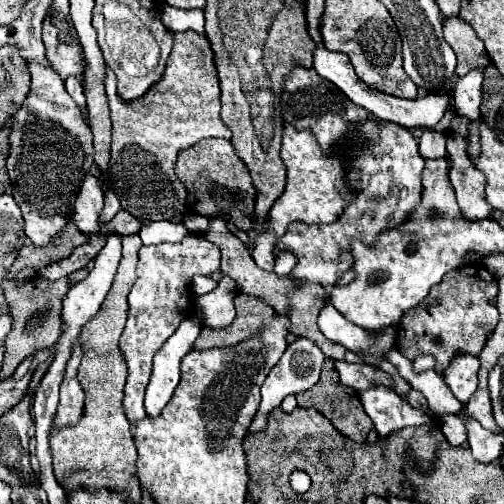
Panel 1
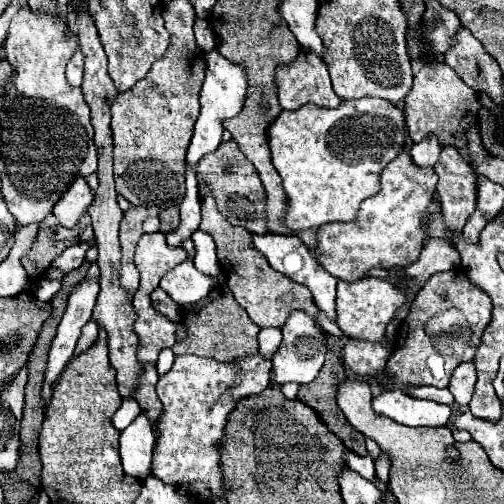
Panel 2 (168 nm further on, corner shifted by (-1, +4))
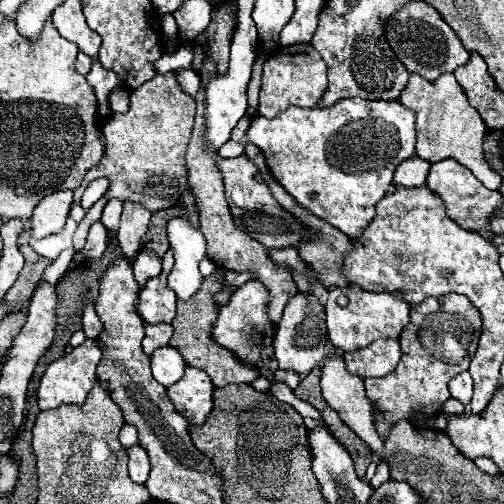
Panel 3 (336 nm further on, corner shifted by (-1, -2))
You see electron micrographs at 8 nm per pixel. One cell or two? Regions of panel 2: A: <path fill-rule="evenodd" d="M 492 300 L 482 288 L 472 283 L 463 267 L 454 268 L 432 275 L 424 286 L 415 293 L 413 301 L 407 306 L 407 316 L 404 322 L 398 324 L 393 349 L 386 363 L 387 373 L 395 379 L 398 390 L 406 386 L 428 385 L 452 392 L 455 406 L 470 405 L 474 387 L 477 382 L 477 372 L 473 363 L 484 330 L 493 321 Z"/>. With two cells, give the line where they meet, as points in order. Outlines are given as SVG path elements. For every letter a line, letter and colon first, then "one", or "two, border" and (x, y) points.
A: two, border (472, 361), (462, 361), (453, 370), (447, 388)

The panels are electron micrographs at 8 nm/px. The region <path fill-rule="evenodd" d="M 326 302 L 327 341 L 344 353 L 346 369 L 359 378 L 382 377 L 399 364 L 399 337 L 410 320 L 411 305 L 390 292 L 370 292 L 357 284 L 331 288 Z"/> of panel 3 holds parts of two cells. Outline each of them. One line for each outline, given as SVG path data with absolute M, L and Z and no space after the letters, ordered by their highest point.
M357 284L331 288L326 302L327 341L343 353L364 349L381 338L399 340L410 320L411 305L390 292L370 292Z
M381 338L364 349L344 353L346 369L359 378L382 377L390 374L399 364L399 340Z

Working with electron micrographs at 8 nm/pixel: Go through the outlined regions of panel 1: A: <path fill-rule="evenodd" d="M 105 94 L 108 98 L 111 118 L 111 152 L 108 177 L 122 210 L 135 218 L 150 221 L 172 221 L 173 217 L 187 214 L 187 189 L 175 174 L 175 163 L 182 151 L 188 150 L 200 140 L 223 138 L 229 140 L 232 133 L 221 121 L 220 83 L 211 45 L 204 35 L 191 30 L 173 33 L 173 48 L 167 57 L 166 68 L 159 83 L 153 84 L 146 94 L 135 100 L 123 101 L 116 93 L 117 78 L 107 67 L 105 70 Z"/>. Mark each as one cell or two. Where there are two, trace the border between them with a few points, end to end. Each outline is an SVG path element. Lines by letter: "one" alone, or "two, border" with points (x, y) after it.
A: one

